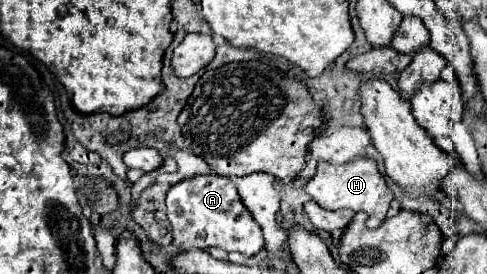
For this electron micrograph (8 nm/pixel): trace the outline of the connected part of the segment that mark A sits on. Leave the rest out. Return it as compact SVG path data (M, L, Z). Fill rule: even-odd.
M216 174L186 178L168 190L166 208L168 220L172 224L174 244L184 244L186 250L218 246L226 252L236 250L246 256L254 256L264 248L262 230L258 228L250 212L242 208L242 202L238 200L238 192L230 178Z

